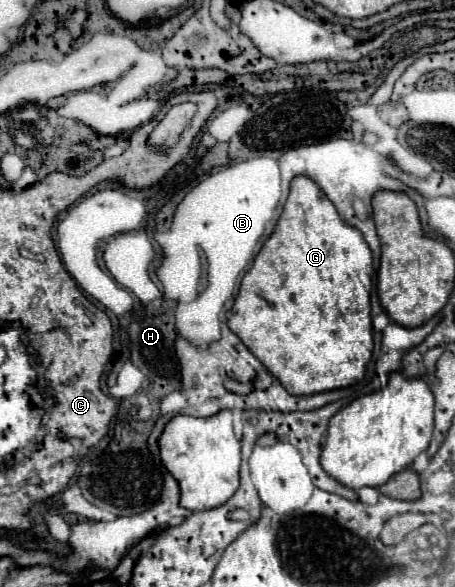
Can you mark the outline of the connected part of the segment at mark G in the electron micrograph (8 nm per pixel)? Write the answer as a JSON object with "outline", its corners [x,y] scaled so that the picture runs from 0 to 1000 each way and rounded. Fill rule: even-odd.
{"outline":[[[653,298],[600,400],[582,411],[552,458],[538,465],[525,503],[499,530],[503,560],[538,591],[640,666],[640,673],[688,673],[785,652],[820,598],[815,554],[815,424],[798,397],[749,373],[736,349],[701,325],[688,305]]]}

